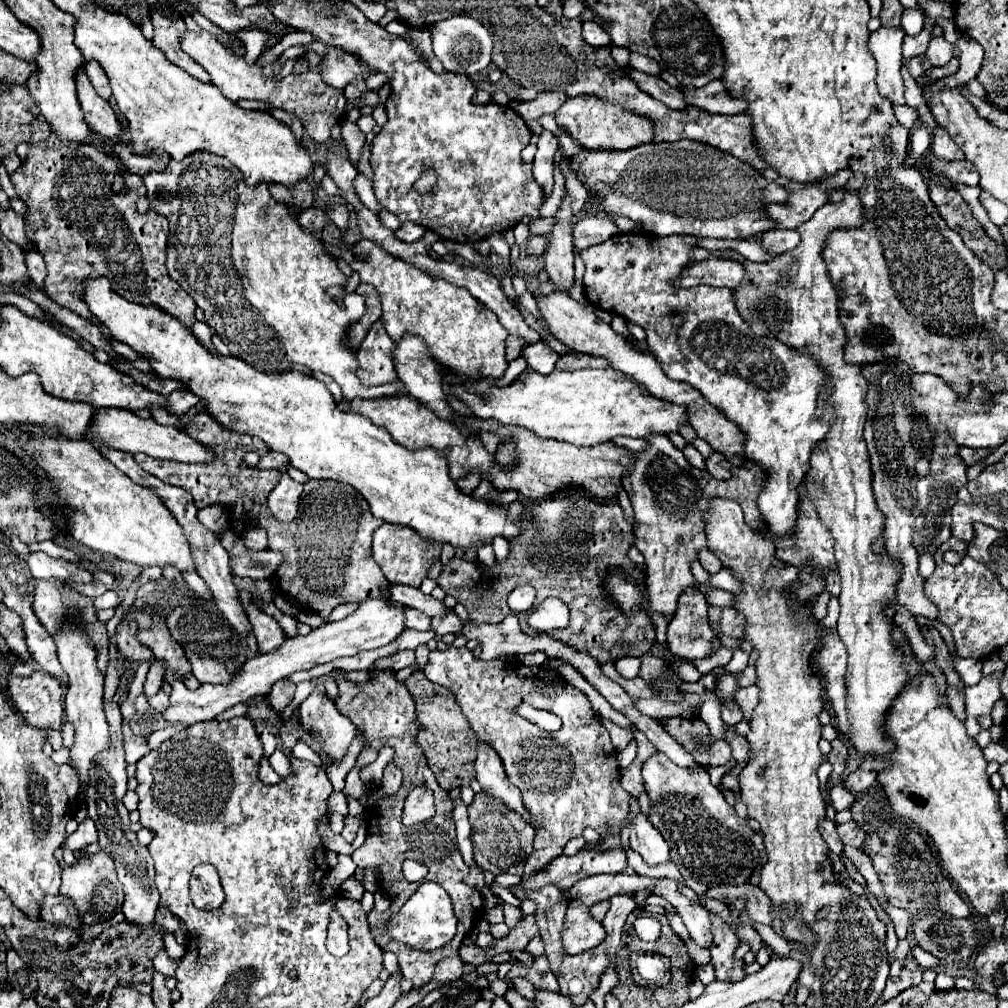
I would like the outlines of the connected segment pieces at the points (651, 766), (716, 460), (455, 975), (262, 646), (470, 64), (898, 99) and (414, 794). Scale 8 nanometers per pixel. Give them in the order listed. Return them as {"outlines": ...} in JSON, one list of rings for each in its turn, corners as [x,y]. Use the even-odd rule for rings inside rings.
{"outlines":[[[[655,752],[641,768],[645,792],[651,798],[649,820],[669,842],[671,860],[683,878],[715,886],[741,886],[749,880],[751,868],[757,868],[759,854],[753,846],[753,830],[745,818],[739,818],[721,790],[711,784],[707,770],[675,766],[665,754]]],[[[713,452],[709,458],[707,458],[707,472],[717,478],[717,480],[729,480],[731,478],[731,468],[735,466],[741,466],[743,464],[743,458],[723,458],[723,454],[717,454]]],[[[459,956],[455,958],[443,958],[439,960],[437,968],[435,968],[435,976],[431,980],[437,980],[437,982],[455,982],[459,980],[463,974],[463,962]]],[[[249,604],[243,610],[249,616],[249,622],[253,626],[253,634],[259,644],[259,654],[269,654],[269,652],[279,650],[285,642],[283,628],[271,616],[267,616],[263,610],[255,608],[253,604]]],[[[455,16],[443,22],[437,22],[431,30],[433,40],[433,52],[443,62],[447,72],[461,72],[461,74],[477,74],[485,70],[491,62],[491,50],[493,50],[493,38],[481,22],[469,16]]],[[[881,26],[879,30],[871,32],[869,46],[867,46],[869,52],[873,54],[873,58],[877,60],[877,88],[881,92],[881,96],[885,96],[887,100],[891,100],[893,104],[905,104],[905,98],[903,98],[903,78],[899,74],[903,36],[905,36],[905,32],[899,30],[899,26],[895,26],[895,28]]],[[[413,788],[403,802],[401,822],[405,826],[413,826],[417,822],[425,822],[433,818],[433,814],[435,814],[433,792],[429,788]]]]}

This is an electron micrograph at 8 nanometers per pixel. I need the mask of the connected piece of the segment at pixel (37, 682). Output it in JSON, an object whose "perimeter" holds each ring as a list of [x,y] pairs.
{"perimeter":[[[33,672],[29,678],[15,674],[7,676],[9,694],[13,704],[23,714],[27,726],[45,732],[45,742],[49,740],[49,730],[59,730],[63,726],[63,688],[61,684],[43,674]]]}

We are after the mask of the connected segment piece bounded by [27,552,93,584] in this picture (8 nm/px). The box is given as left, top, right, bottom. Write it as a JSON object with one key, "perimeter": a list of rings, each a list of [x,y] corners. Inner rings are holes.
{"perimeter":[[[31,552],[31,556],[27,558],[27,564],[31,568],[33,578],[37,580],[49,580],[49,578],[57,578],[57,580],[73,580],[77,584],[89,584],[93,582],[93,576],[87,574],[87,570],[81,570],[79,566],[61,560],[61,558],[51,558],[43,552]]]}

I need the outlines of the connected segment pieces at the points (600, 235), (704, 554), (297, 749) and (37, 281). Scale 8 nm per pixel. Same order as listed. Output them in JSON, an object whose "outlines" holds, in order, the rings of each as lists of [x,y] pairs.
{"outlines":[[[[599,212],[595,216],[585,216],[575,224],[575,228],[573,228],[573,244],[575,244],[577,250],[585,250],[587,246],[605,242],[613,234],[617,234],[615,222],[607,214]]],[[[707,547],[699,551],[698,559],[703,568],[710,574],[718,573],[722,568],[719,559]]],[[[298,741],[291,751],[292,755],[296,758],[304,759],[317,767],[323,765],[321,758],[316,754],[307,744],[302,741]]],[[[31,250],[31,254],[25,254],[25,264],[29,268],[29,274],[31,274],[31,280],[37,288],[43,288],[43,282],[45,282],[45,262],[43,258],[37,254],[37,250]]]]}

